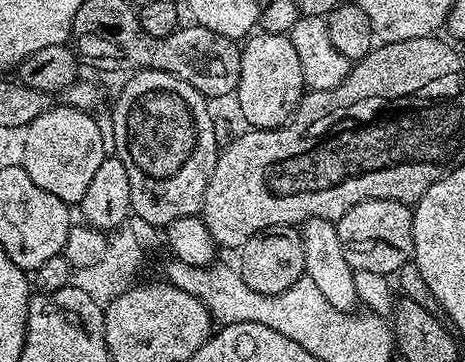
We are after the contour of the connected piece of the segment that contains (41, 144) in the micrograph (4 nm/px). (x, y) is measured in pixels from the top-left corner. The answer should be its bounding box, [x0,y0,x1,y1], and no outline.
[22,104,106,204]

